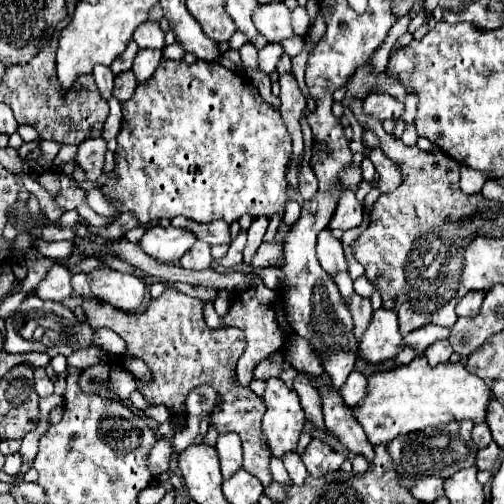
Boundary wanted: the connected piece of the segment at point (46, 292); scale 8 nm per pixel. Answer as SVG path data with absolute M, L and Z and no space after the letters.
M52 266L46 278L36 286L36 296L42 300L66 300L72 296L70 270L66 266Z

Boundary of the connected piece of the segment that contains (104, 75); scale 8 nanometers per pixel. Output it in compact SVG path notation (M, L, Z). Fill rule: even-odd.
M96 66L94 80L96 80L96 86L98 86L102 98L110 100L110 96L112 96L112 82L114 82L112 70L108 66Z

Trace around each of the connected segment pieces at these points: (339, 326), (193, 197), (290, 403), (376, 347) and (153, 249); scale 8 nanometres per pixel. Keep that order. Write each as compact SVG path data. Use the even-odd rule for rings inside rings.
M316 194L310 202L304 202L300 218L294 222L292 232L286 238L286 264L282 266L286 274L286 288L282 294L286 318L292 326L292 330L302 336L316 356L322 360L324 372L330 376L334 388L342 388L348 374L354 370L354 362L358 358L358 340L354 336L354 320L352 314L336 290L336 284L332 282L332 276L322 270L318 258L316 258L316 238L320 230L324 230L334 214L338 202L336 196L328 194Z
M162 60L160 66L156 68L154 76L142 84L136 86L134 96L122 104L122 130L118 134L118 148L116 148L116 168L114 172L118 174L116 182L110 182L102 188L104 196L120 200L118 210L120 212L134 212L134 216L142 222L148 224L154 218L174 218L178 214L192 218L196 222L212 222L212 220L238 220L244 214L254 214L254 216L266 216L272 218L276 212L284 210L288 196L286 196L286 180L284 180L284 170L292 154L292 144L290 144L290 134L284 126L284 120L278 110L274 110L270 104L266 104L258 92L258 88L250 82L248 76L228 70L220 64L210 64L210 62L200 62L196 60L192 66L186 66L184 62L174 62L174 60Z
M268 378L262 400L266 404L262 432L268 438L272 454L282 458L282 452L296 448L304 428L306 418L300 398L280 378Z
M376 310L368 330L360 340L360 356L366 362L378 364L392 360L404 348L402 336L398 332L398 316L394 310Z
M154 226L150 228L142 240L140 248L162 262L178 262L196 242L196 234L184 228L174 228L174 226Z

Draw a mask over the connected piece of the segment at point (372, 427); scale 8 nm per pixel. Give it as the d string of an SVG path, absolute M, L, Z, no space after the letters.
M424 356L414 358L406 366L390 372L378 372L368 378L368 396L354 408L354 416L376 444L388 444L392 438L426 426L442 426L452 420L472 420L474 424L486 422L486 410L492 402L488 384L462 362L446 362L430 366Z

